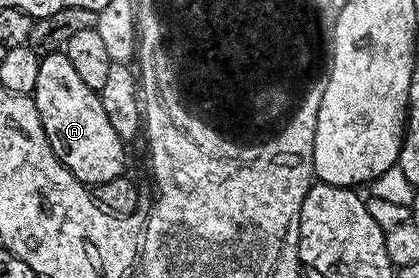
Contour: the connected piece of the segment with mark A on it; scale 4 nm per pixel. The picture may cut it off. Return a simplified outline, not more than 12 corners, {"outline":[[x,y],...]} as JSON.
{"outline":[[63,51],[32,99],[53,154],[86,187],[126,172],[98,90]]}

